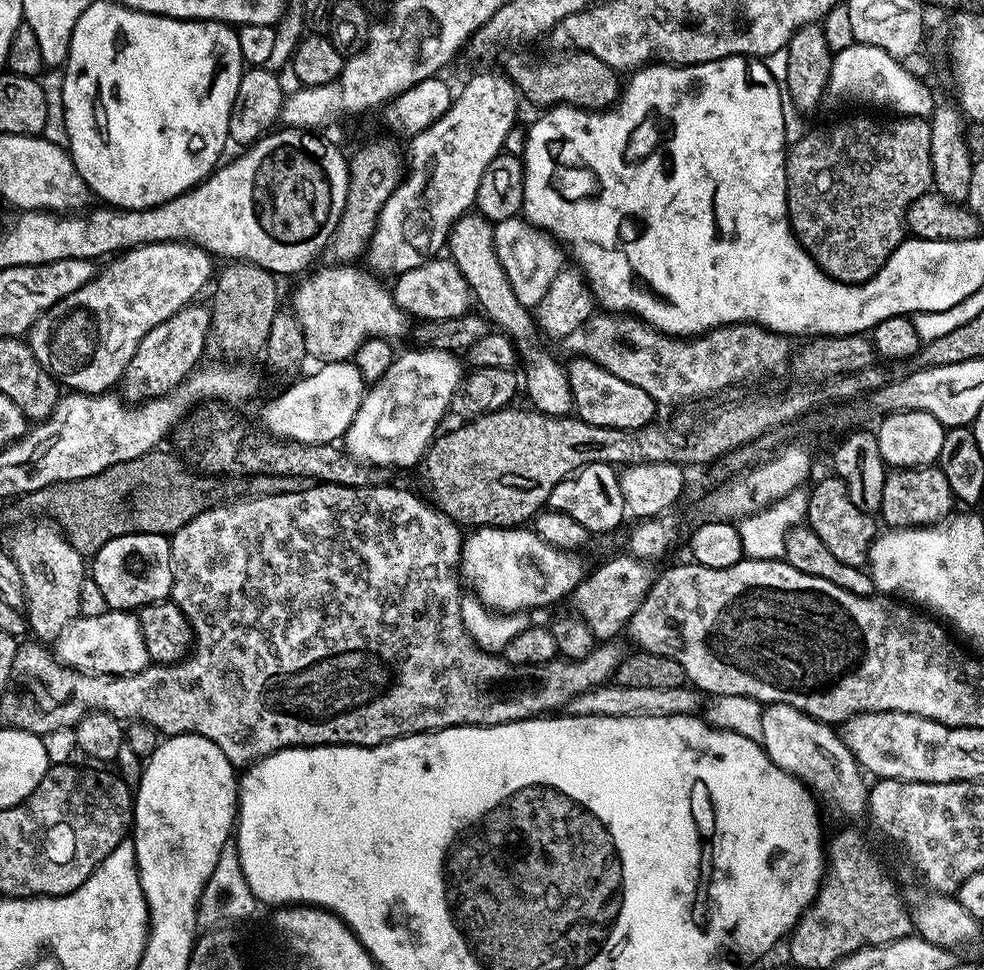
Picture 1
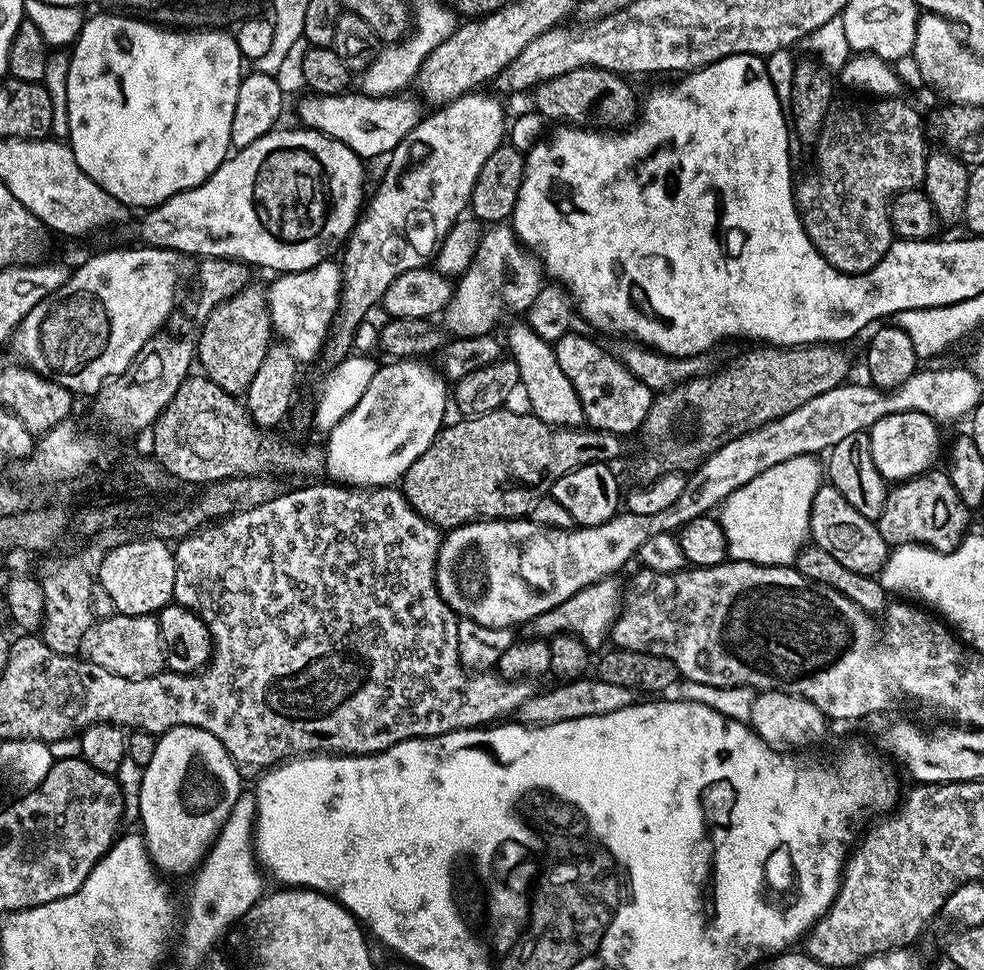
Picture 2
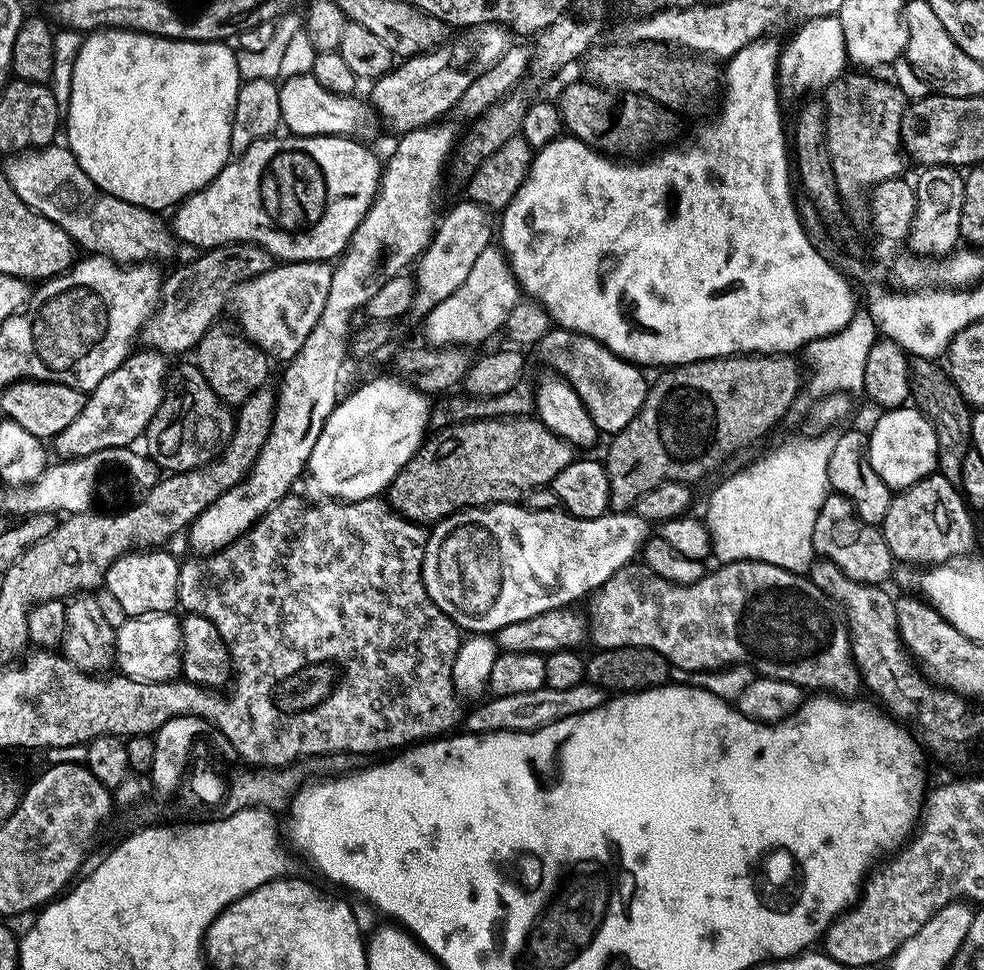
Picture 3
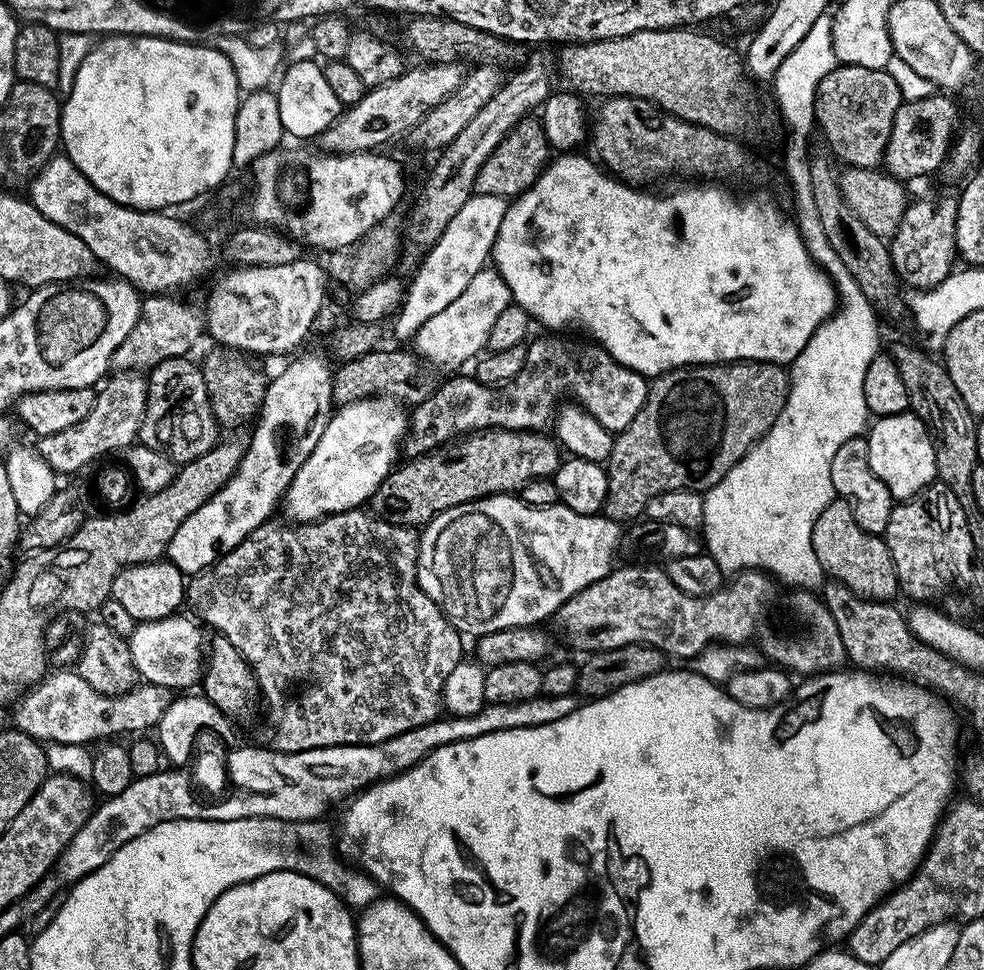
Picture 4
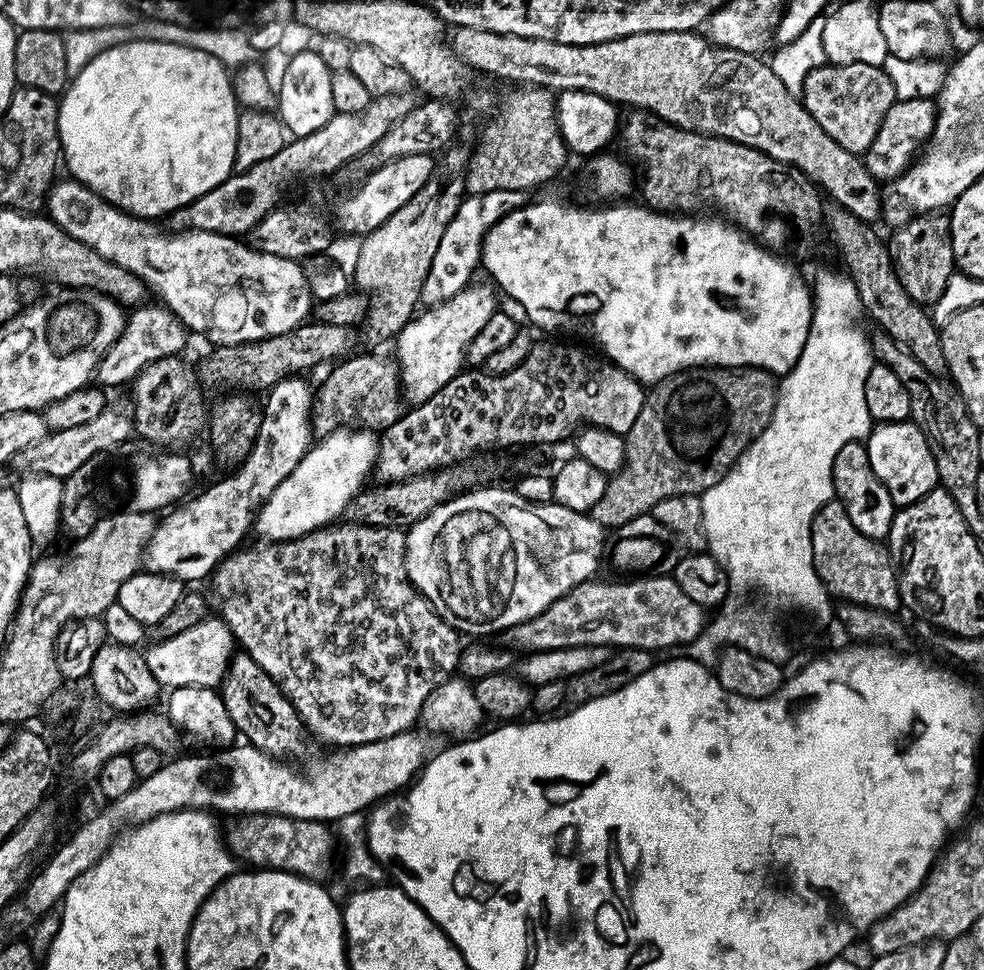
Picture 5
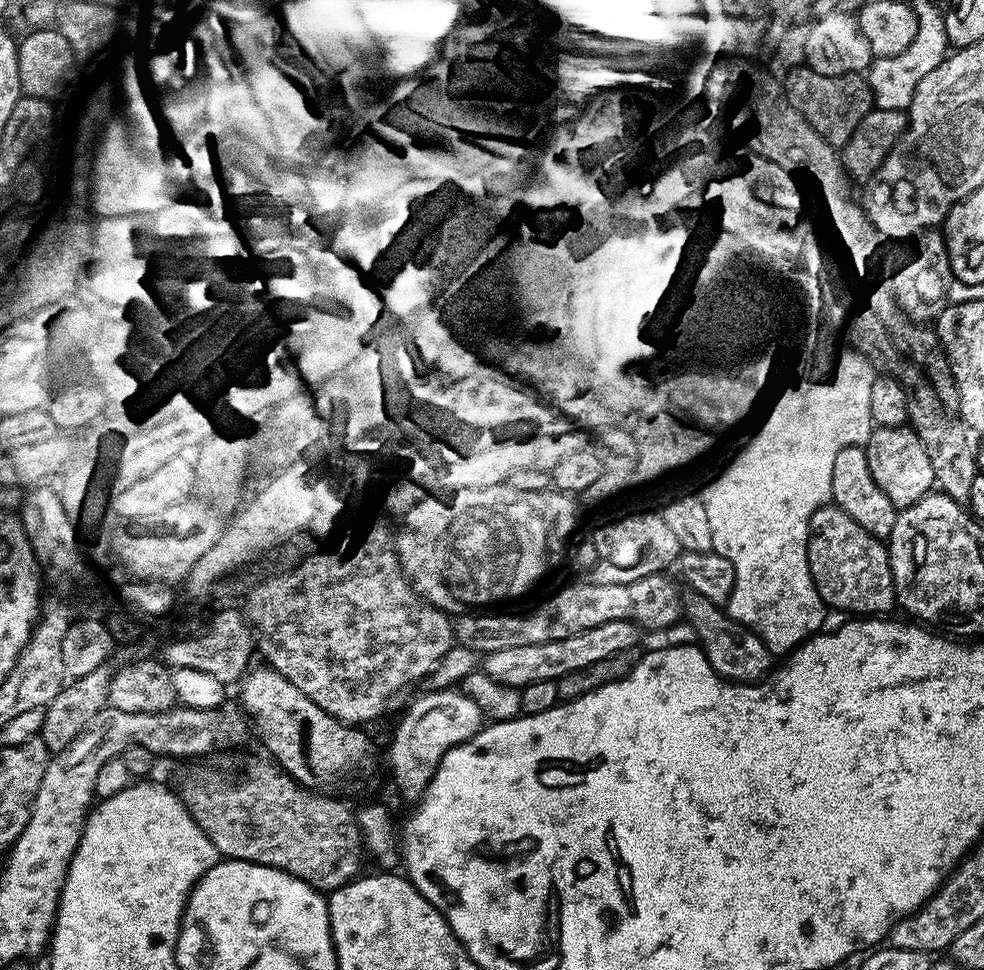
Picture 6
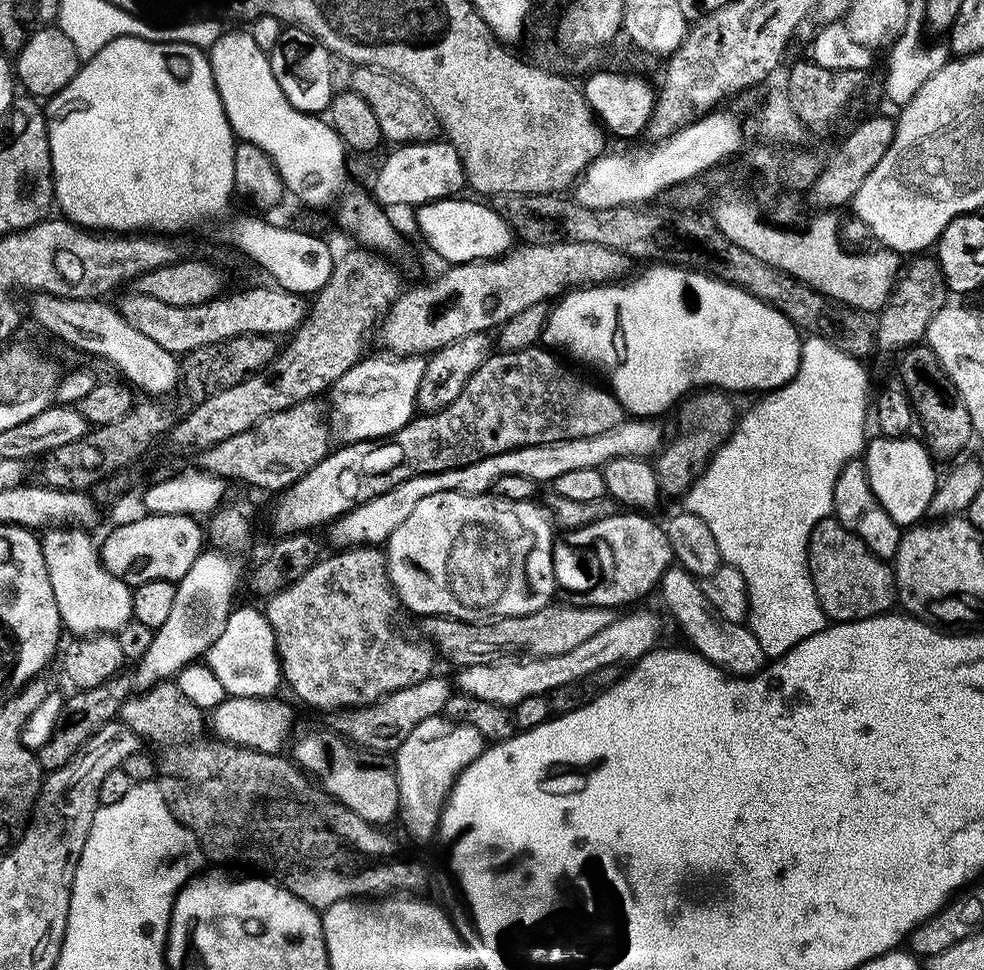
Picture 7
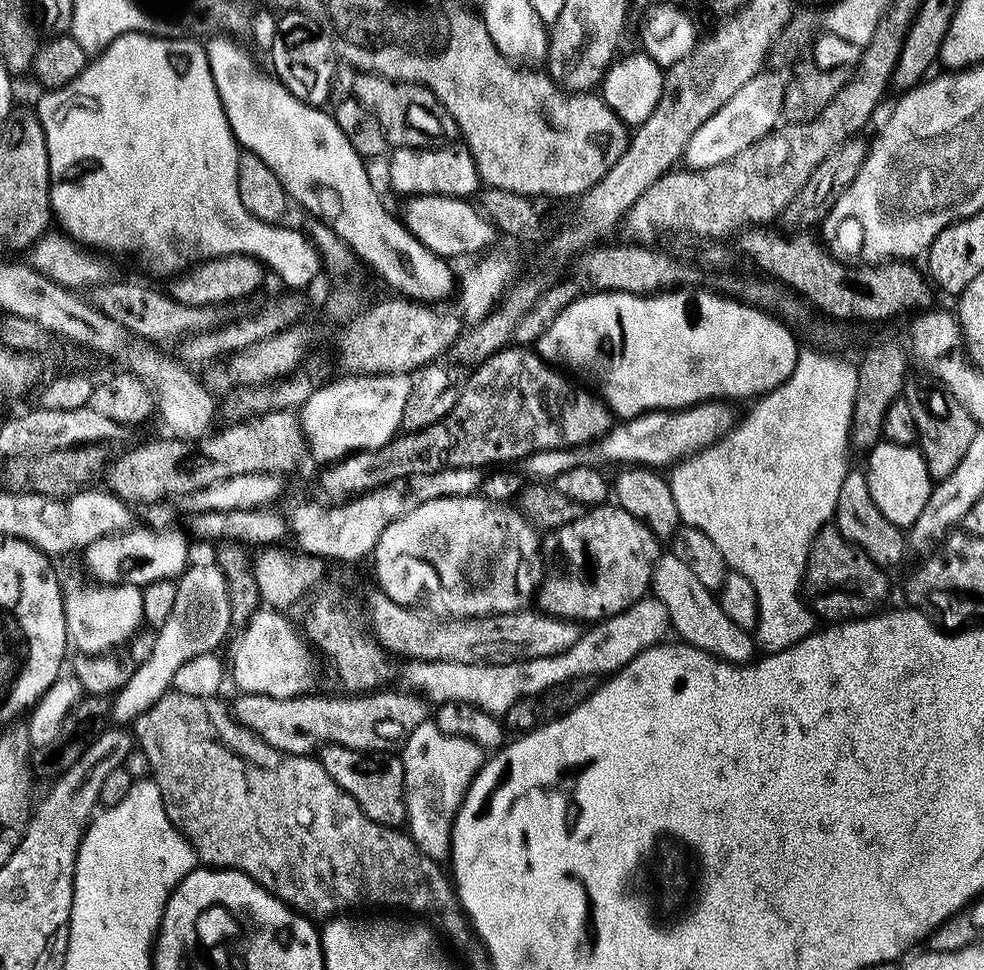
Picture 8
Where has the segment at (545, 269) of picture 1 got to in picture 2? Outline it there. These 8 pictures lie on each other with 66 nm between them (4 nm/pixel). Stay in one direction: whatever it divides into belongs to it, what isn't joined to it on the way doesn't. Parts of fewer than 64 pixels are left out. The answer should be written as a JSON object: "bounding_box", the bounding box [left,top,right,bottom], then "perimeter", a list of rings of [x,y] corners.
{"bounding_box":[442,223,546,338],"perimeter":[[[511,223],[491,225],[479,239],[472,264],[465,269],[455,285],[452,300],[442,313],[443,323],[456,338],[487,336],[493,331],[503,300],[514,311],[527,313],[545,283],[546,273],[539,259],[520,243]]]}

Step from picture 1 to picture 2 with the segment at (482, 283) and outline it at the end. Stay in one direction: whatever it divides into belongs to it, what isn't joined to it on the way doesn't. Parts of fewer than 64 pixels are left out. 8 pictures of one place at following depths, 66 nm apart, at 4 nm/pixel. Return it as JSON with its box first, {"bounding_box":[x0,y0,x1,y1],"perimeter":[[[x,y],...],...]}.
{"bounding_box":[506,322,585,428],"perimeter":[[[527,322],[520,324],[512,324],[508,328],[508,344],[506,340],[506,348],[510,351],[510,358],[518,366],[518,374],[520,375],[520,388],[524,396],[528,399],[527,407],[530,409],[531,415],[537,416],[542,422],[552,425],[553,428],[579,428],[585,423],[584,407],[578,398],[578,394],[574,390],[574,386],[570,382],[570,378],[566,378],[562,366],[558,366],[558,358],[556,357],[556,349],[549,341],[538,338],[538,334],[534,334],[534,330]]]}

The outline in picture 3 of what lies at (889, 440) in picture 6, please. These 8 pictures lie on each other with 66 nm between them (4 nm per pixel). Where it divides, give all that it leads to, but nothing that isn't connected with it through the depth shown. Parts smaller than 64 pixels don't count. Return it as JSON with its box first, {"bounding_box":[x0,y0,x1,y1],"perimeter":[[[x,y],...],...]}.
{"bounding_box":[868,406,938,490],"perimeter":[[[915,406],[902,408],[889,408],[879,413],[876,425],[868,432],[868,461],[874,466],[874,474],[886,482],[886,486],[893,490],[903,490],[914,486],[919,480],[933,475],[937,471],[938,464],[938,438],[936,427],[931,420]]]}

